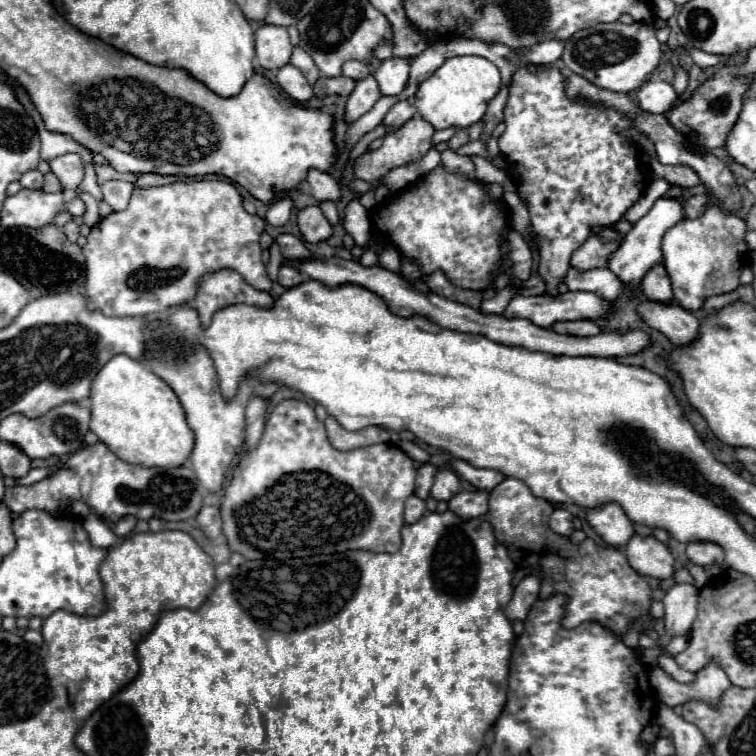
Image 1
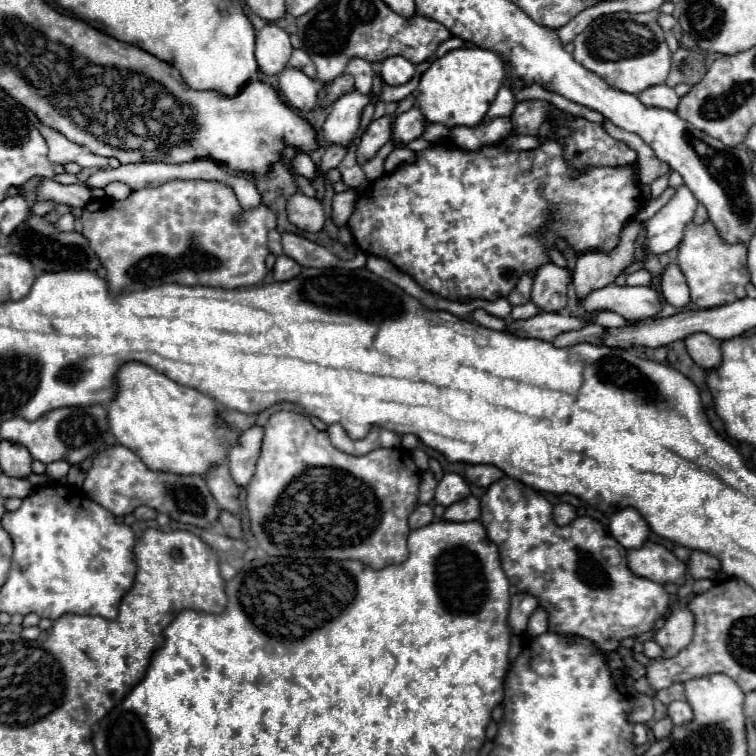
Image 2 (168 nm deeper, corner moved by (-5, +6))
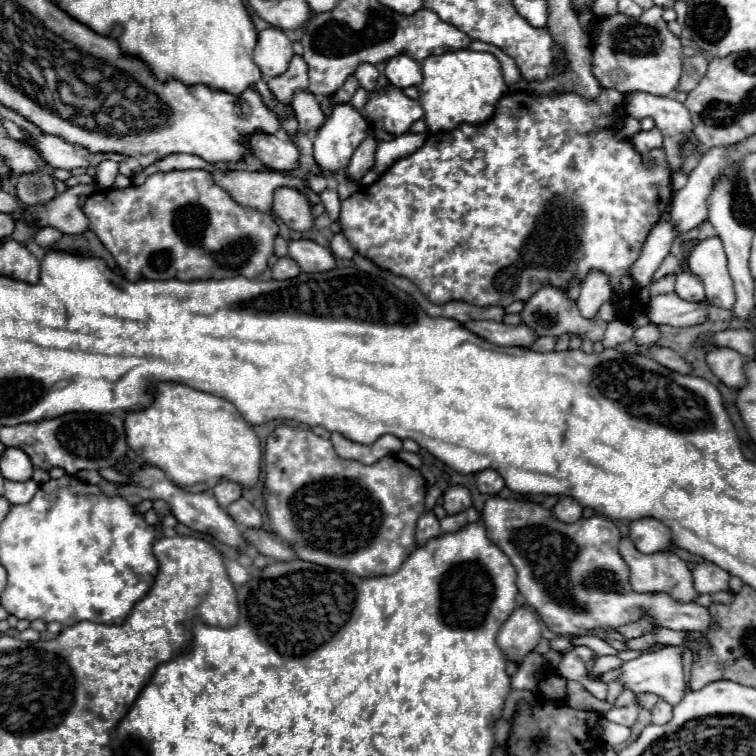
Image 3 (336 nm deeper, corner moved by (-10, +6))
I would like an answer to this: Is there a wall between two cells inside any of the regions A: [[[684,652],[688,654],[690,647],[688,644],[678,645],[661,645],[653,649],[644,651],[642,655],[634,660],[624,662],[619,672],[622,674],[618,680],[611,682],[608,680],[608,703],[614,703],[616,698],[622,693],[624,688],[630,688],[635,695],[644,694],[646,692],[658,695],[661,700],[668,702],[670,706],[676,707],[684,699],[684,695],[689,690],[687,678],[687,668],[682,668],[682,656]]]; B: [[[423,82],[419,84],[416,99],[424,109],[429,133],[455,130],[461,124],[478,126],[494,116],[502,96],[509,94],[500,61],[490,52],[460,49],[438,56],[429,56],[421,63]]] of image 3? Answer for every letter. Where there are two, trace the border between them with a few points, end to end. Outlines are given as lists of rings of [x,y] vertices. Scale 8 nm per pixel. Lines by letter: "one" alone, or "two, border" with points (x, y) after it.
A: one
B: one

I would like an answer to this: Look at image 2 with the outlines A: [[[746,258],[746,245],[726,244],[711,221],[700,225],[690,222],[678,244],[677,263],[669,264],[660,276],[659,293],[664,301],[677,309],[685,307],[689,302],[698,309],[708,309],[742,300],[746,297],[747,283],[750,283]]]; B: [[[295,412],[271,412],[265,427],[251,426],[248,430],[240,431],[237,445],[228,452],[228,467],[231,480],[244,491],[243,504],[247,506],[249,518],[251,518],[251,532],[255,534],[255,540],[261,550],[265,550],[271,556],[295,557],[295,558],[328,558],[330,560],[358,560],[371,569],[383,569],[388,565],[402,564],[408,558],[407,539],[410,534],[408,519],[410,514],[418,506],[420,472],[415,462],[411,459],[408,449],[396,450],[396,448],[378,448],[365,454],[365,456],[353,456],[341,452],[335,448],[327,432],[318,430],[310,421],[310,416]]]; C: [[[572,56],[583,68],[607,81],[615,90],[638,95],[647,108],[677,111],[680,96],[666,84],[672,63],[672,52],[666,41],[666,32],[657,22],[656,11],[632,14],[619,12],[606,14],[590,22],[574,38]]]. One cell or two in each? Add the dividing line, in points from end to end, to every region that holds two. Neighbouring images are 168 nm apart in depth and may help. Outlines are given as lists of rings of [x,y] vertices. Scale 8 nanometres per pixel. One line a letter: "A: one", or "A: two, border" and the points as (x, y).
A: two, border (677, 263), (688, 287), (689, 299), (691, 301)
B: two, border (264, 427), (255, 469), (244, 491)
C: two, border (665, 83), (651, 85), (638, 95)

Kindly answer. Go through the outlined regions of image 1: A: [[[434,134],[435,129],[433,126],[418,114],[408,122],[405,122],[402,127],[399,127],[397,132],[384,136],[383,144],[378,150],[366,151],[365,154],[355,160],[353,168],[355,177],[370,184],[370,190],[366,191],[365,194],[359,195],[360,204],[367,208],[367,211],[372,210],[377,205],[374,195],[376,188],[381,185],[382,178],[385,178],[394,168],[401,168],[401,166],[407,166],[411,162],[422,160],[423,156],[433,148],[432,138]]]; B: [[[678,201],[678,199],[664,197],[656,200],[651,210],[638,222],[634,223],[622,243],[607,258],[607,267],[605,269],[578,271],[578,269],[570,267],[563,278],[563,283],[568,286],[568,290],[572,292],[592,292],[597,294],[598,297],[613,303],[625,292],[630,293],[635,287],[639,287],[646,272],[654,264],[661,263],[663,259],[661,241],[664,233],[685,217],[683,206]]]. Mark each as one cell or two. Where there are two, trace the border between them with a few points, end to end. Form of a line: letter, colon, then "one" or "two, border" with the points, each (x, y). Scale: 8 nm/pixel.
A: one
B: two, border (605, 268), (617, 277), (626, 291)

